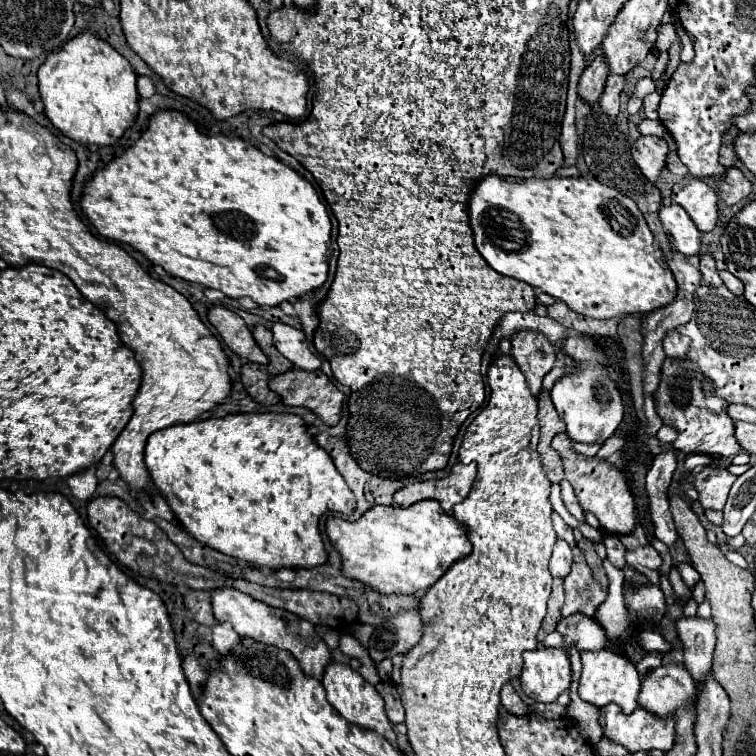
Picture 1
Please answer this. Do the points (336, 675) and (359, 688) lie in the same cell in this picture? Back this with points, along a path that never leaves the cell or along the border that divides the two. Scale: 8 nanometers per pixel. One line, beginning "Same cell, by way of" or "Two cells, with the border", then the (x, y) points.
Same cell, by way of (350, 679)

